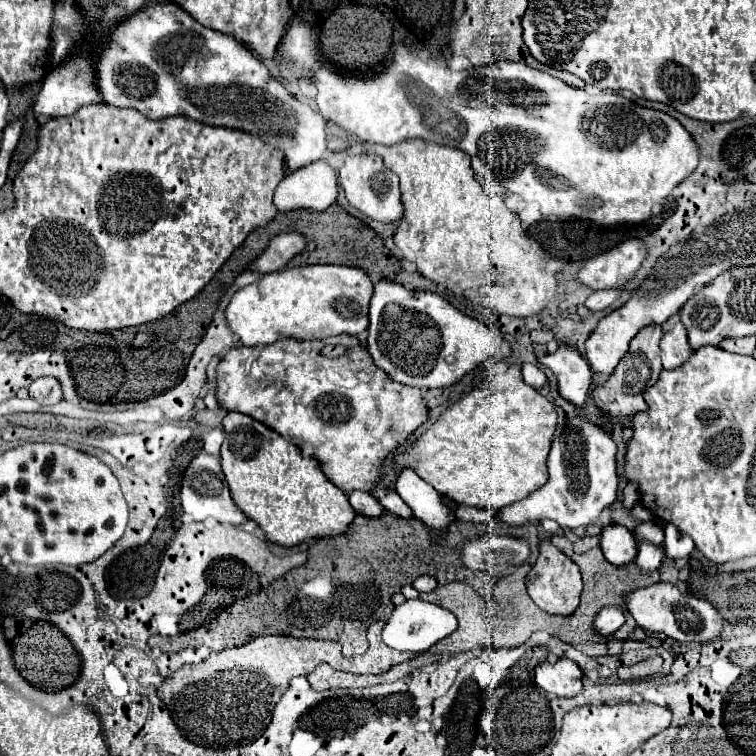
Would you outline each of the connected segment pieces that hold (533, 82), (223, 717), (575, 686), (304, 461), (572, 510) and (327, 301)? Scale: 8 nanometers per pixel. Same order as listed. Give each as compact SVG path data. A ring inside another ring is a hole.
M292 17L278 53L294 65L300 77L308 77L318 87L316 103L326 119L340 123L364 141L380 145L424 139L458 147L472 157L476 175L522 195L524 201L538 203L548 221L578 217L598 225L642 223L652 215L652 207L662 203L672 187L684 181L698 165L698 143L672 115L646 109L618 93L592 95L518 61L452 71L438 65L434 57L420 59L408 45L398 43L378 73L364 77L344 75L322 61L316 29L300 17Z
M376 621L368 629L368 651L360 657L346 659L340 651L338 643L324 641L324 639L296 639L290 635L268 635L258 637L242 647L228 647L218 653L212 653L208 659L196 663L196 665L184 665L176 673L172 673L160 687L158 697L168 707L176 727L180 727L188 741L198 741L198 745L210 745L210 749L228 749L236 745L248 745L256 741L264 725L260 721L252 721L250 717L256 715L260 709L260 703L266 703L268 699L280 699L280 695L286 691L288 683L296 675L308 675L320 661L330 663L334 669L350 671L350 673L384 673L390 667L412 659L416 653L398 653L396 649L390 649L380 633L384 629L384 621ZM254 725L254 737L250 735L250 729Z
M558 659L556 663L540 663L534 669L536 683L556 697L574 697L582 691L582 671L570 659Z
M230 411L222 419L222 425L226 429L222 471L232 497L236 505L264 529L268 541L292 547L312 537L332 537L346 531L356 511L342 489L322 473L316 457L304 455L294 441L274 433L274 429L254 421L250 415Z
M584 415L566 419L564 431L552 441L548 471L550 479L544 487L536 489L522 501L498 509L496 521L506 527L522 527L526 523L554 519L560 527L574 529L592 523L604 507L618 499L616 489L620 477L616 475L616 445L604 427L592 423Z
M302 265L286 267L274 273L262 275L260 281L242 287L230 299L224 317L234 335L240 337L242 345L268 345L282 337L296 339L318 339L328 335L358 335L368 327L368 305L374 293L374 285L364 269L344 267L344 265Z

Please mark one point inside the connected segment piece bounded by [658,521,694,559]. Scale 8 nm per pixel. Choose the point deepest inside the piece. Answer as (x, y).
(677, 545)

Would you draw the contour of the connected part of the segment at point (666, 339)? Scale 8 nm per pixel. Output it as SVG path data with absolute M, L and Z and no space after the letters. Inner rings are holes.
M676 323L672 329L664 333L660 341L660 351L662 351L664 369L676 369L686 361L686 357L690 357L692 347L688 345L686 329L682 323Z

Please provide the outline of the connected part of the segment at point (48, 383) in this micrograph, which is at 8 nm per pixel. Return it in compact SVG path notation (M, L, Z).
M42 377L42 379L36 379L30 387L30 397L36 399L38 403L42 405L54 405L62 399L62 389L60 389L60 383L58 379L54 377Z

